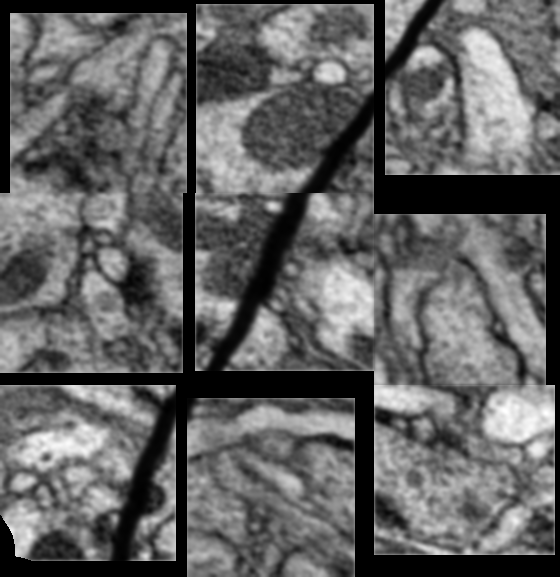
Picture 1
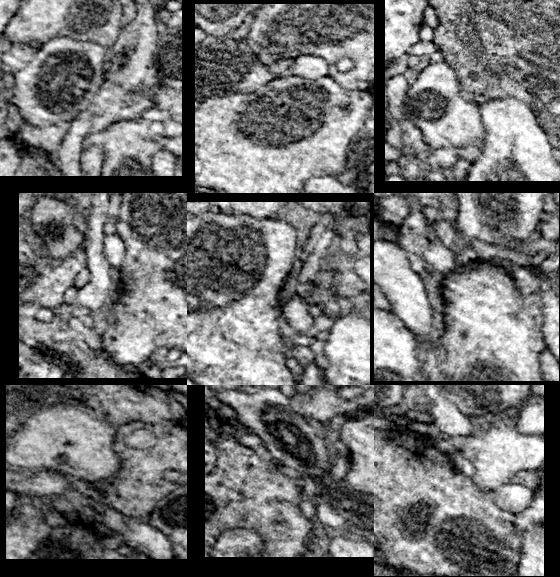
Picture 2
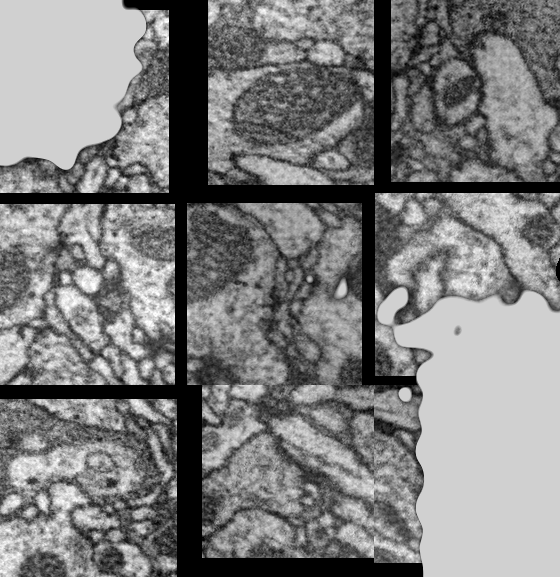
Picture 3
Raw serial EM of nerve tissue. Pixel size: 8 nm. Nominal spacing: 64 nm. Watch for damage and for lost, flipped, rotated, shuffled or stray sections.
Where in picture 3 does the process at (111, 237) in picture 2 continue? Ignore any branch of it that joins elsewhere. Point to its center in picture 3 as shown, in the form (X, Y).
(88, 279)

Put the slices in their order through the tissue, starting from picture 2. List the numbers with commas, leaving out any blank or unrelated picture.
2, 1, 3

